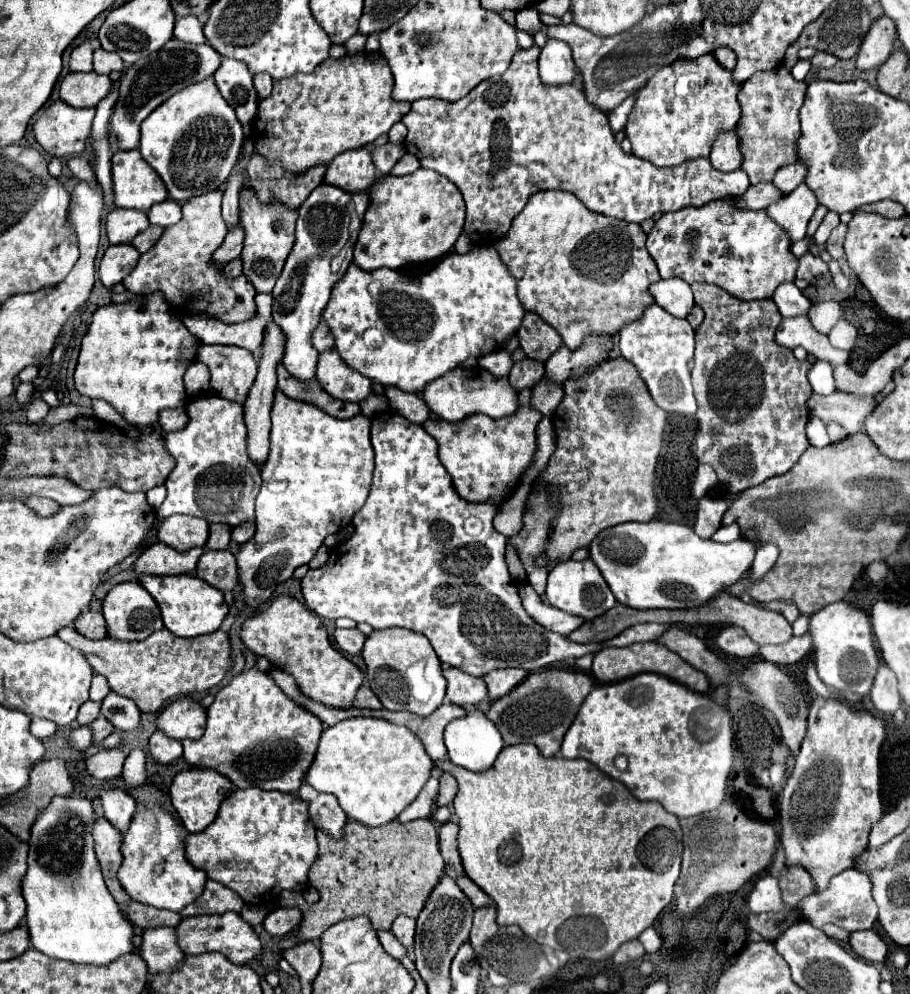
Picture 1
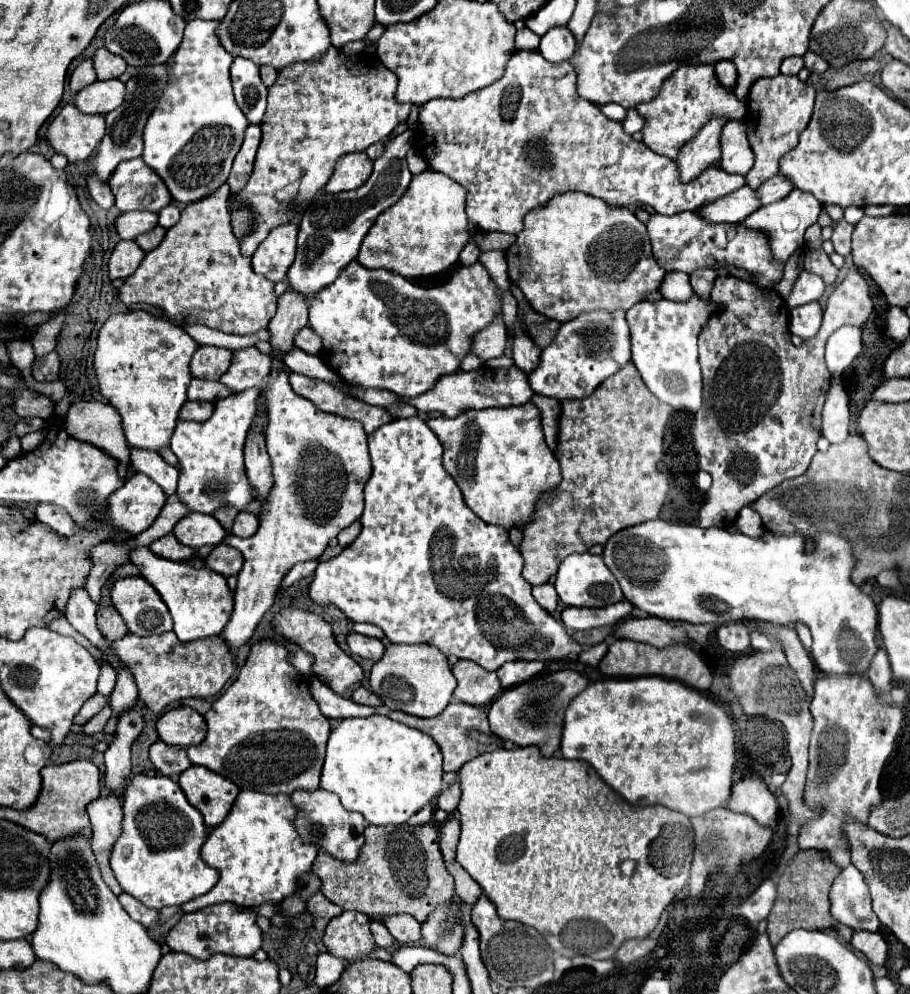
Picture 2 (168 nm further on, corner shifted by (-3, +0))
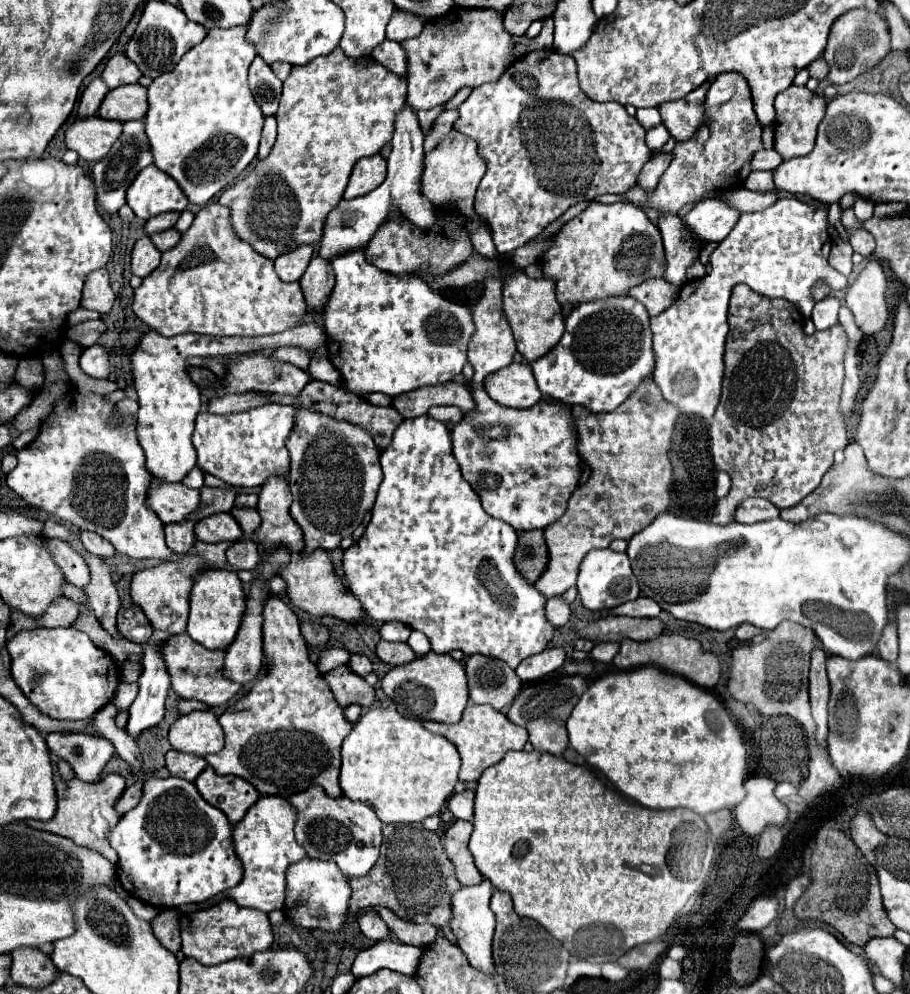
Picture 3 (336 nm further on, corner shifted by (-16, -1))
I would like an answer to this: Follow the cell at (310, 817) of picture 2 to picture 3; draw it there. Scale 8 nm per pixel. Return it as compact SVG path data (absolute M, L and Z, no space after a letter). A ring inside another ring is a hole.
M320 786L290 796L296 806L296 840L304 846L310 858L332 860L346 876L364 876L378 860L382 844L382 822L376 812L362 802L352 802L346 796L330 798Z

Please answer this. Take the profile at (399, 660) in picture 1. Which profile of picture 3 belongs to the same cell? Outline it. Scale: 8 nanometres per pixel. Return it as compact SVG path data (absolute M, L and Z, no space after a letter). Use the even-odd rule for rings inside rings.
M428 652L404 666L394 666L382 678L382 690L396 704L396 710L408 718L434 720L434 722L458 722L468 702L466 672L460 662L448 654Z

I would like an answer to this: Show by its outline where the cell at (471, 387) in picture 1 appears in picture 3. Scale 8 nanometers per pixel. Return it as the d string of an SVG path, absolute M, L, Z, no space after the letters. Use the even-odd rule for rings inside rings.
M510 364L484 378L484 390L488 396L508 408L528 408L540 402L542 392L538 390L536 378L528 364Z

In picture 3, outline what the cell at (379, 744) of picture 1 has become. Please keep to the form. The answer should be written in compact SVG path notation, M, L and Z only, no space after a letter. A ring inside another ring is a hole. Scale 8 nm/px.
M370 708L360 716L352 726L352 732L344 738L342 744L342 768L340 768L340 788L344 796L354 802L370 804L376 816L384 824L412 824L420 822L432 814L440 814L444 802L452 796L458 782L460 756L458 750L438 734L422 728L418 720L406 718L390 708Z

